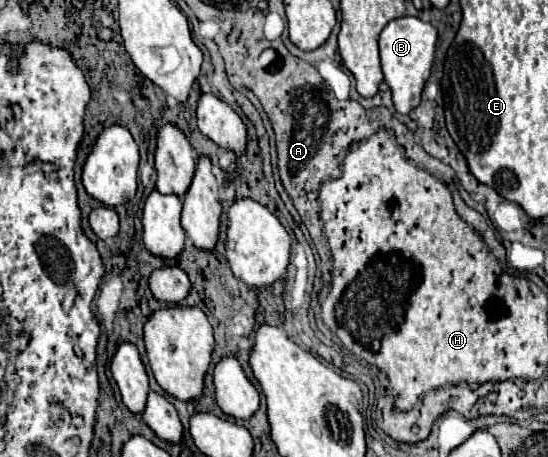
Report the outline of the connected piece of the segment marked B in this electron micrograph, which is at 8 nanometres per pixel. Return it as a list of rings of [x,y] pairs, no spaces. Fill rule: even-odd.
[[[404,16],[388,22],[388,26],[380,34],[380,60],[386,84],[390,84],[394,106],[400,114],[410,114],[422,98],[422,88],[430,78],[430,70],[434,64],[436,50],[436,28],[420,18]]]

